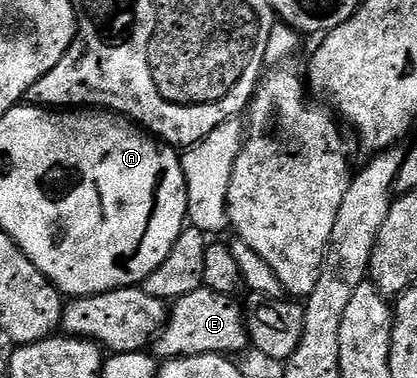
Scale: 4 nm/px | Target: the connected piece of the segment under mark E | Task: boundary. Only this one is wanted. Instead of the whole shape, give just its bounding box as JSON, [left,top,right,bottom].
[157,287,249,358]

